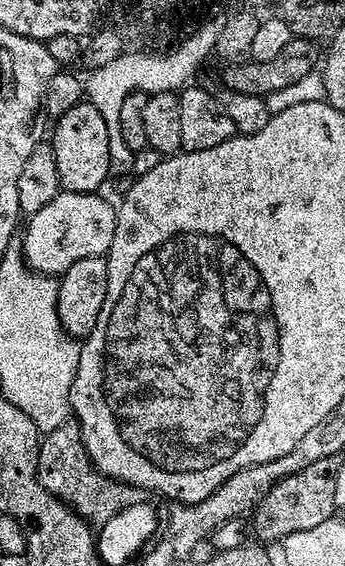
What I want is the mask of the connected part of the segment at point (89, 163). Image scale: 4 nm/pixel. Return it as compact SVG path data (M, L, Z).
M91 102L76 103L67 109L65 115L56 120L57 128L53 131L51 142L55 153L55 165L59 169L59 181L67 191L87 191L101 189L105 178L110 178L108 165L107 123L102 114Z

